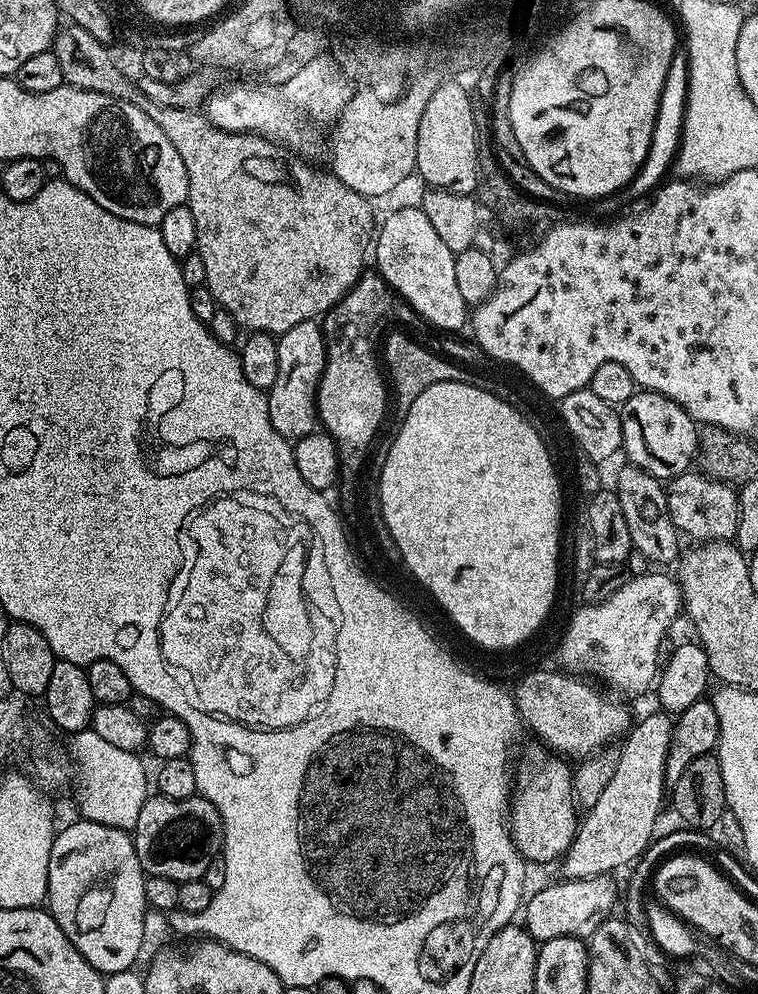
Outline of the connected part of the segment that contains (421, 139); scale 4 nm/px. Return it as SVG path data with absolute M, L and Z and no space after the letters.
M455 82L436 84L422 105L422 120L418 122L415 175L421 176L425 185L431 188L471 193L478 183L477 158L473 111L466 90Z

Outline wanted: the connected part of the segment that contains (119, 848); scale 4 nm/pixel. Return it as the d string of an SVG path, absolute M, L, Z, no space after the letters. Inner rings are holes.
M76 818L73 824L52 837L47 911L62 926L62 934L74 942L74 950L101 974L126 971L133 967L144 944L144 912L149 911L144 889L145 872L138 862L136 842L131 831L102 826L93 820Z

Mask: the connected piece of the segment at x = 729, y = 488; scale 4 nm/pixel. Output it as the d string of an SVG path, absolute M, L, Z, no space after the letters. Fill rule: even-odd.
M689 470L673 476L667 481L668 513L680 534L692 539L692 542L709 540L731 541L738 528L740 498L737 489L731 484L713 480L700 470Z

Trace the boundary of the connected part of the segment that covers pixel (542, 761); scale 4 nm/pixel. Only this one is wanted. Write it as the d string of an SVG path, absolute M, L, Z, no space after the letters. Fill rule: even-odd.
M539 747L529 750L528 761L520 768L521 776L517 780L515 777L514 791L510 796L510 831L512 841L525 861L532 863L533 860L536 864L544 864L547 860L559 861L576 837L578 805L572 793L573 769L568 766L569 761L553 754L547 747Z

